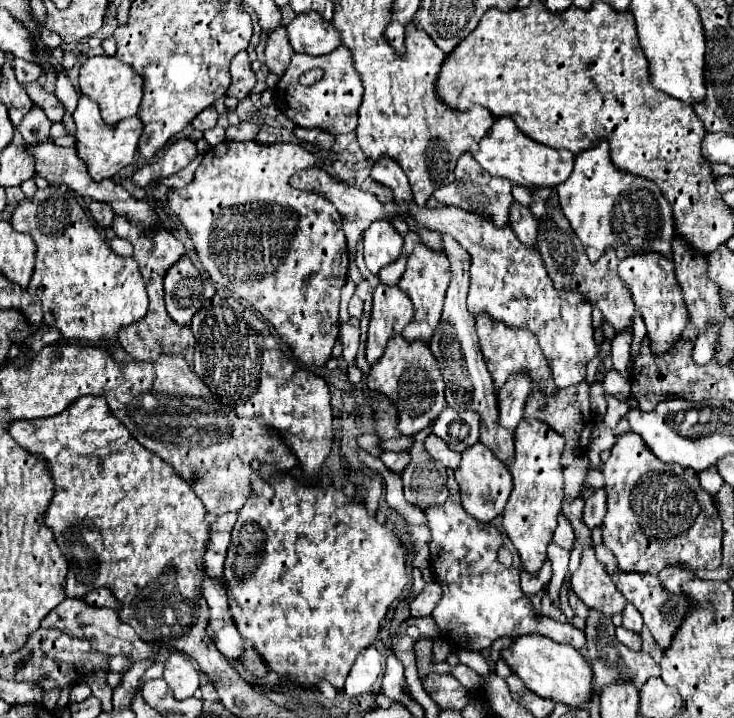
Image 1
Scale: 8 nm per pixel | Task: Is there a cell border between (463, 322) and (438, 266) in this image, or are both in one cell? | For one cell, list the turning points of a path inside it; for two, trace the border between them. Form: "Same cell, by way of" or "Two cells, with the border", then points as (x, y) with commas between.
Two cells, with the border (444, 252), (447, 254), (447, 259), (449, 259), (450, 261), (450, 283), (447, 292)

